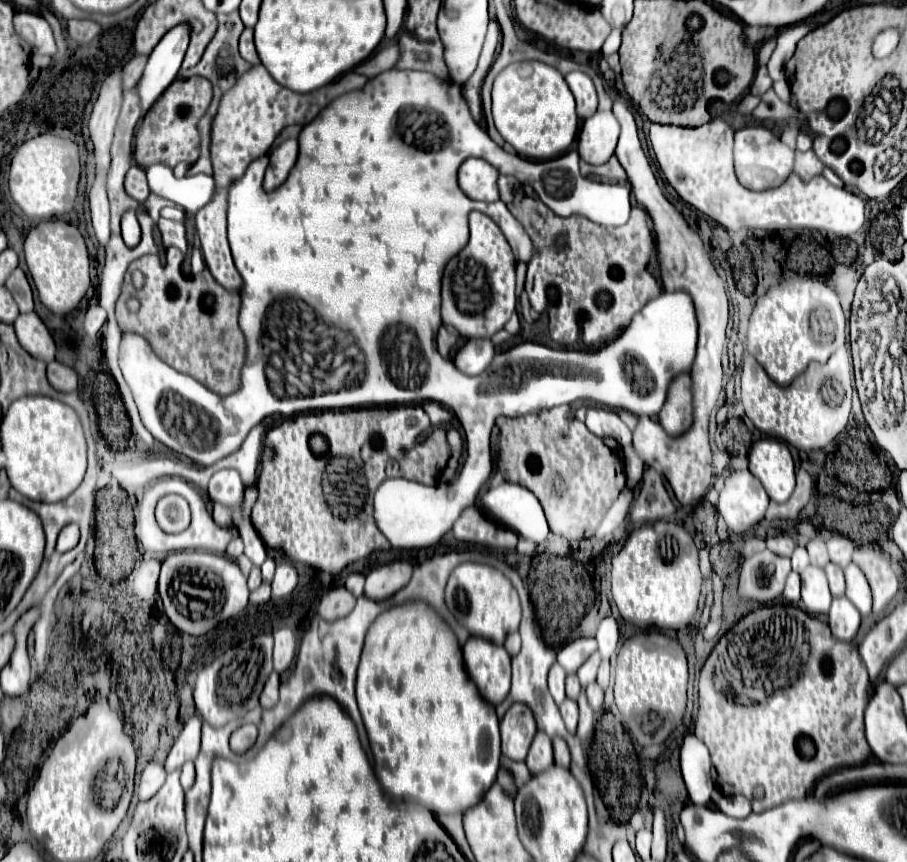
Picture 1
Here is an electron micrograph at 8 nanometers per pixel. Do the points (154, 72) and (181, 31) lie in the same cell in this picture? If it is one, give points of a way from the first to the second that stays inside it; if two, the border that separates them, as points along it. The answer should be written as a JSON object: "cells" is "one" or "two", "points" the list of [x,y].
{"cells":"one","points":[[166,52]]}

